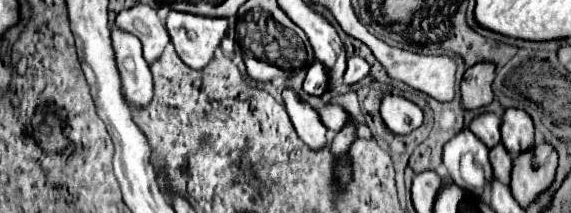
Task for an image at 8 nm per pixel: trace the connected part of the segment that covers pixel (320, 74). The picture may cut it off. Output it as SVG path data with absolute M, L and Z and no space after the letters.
M315 61L309 71L307 71L307 77L305 77L305 83L303 83L303 89L309 93L309 95L323 95L329 85L327 85L327 67L319 61Z

